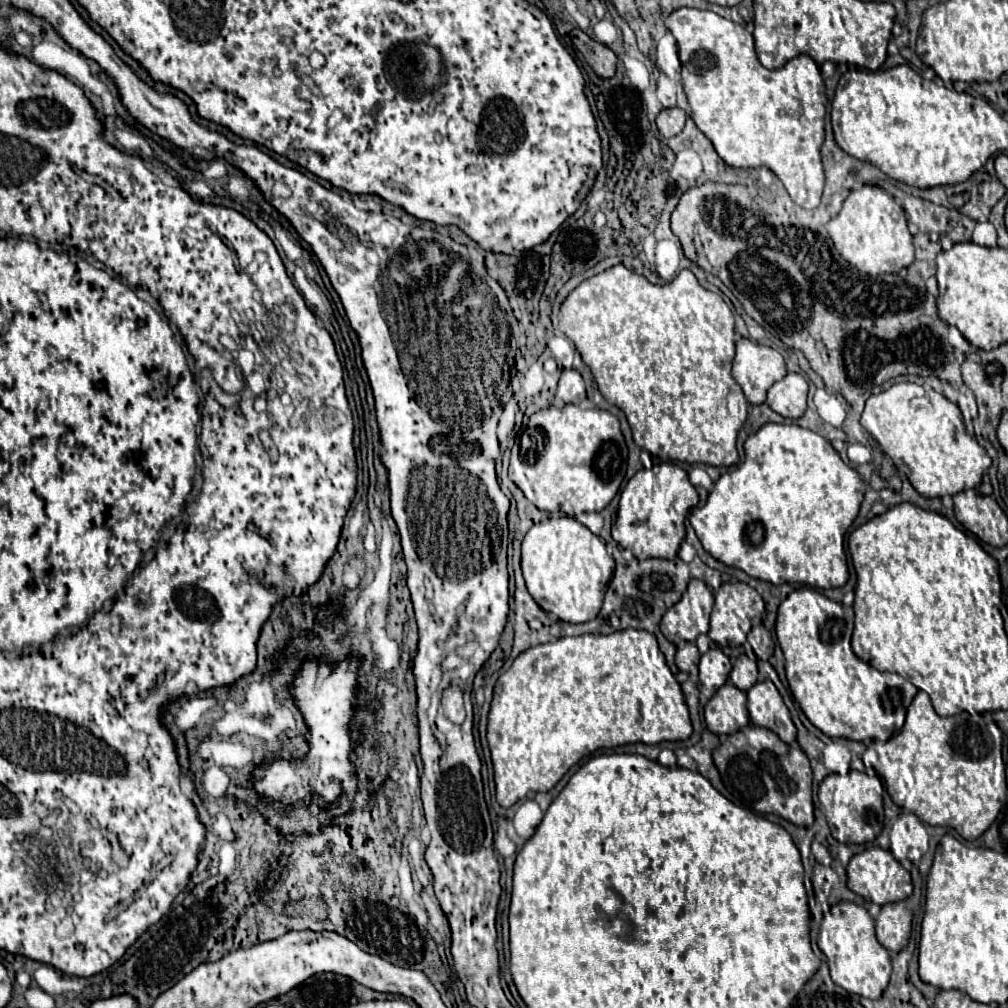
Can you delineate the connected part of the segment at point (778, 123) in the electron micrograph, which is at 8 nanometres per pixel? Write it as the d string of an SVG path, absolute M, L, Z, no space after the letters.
M677 9L667 21L667 29L677 39L679 59L681 59L681 81L685 95L691 105L691 117L703 135L713 143L715 151L731 167L767 167L785 185L791 199L803 209L815 209L823 195L823 167L819 147L823 143L825 107L827 95L821 71L809 55L799 55L791 59L785 67L769 71L765 69L757 55L753 35L739 23L733 23L713 11L701 9Z

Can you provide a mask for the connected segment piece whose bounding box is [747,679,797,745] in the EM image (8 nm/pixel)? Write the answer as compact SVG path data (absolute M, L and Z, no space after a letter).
M769 679L755 683L747 691L747 709L753 725L773 731L788 745L796 742L797 729L790 712L785 707L777 687Z

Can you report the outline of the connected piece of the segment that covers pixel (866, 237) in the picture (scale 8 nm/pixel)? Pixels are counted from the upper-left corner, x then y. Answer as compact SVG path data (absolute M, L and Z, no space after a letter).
M863 185L861 189L851 191L843 201L839 215L827 223L827 233L845 261L869 275L899 273L913 263L913 237L907 229L905 213L895 199L877 185Z

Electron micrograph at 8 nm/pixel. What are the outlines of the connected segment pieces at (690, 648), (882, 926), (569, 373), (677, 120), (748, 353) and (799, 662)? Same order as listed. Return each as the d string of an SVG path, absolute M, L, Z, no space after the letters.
M685 643L683 647L677 649L677 655L675 655L675 663L679 667L679 671L687 673L693 677L695 681L695 675L697 675L697 665L699 665L699 651L695 647L695 643Z
M905 901L887 903L881 907L881 913L877 917L877 941L887 949L899 953L907 943L911 935L911 911L907 909Z
M565 369L559 385L557 385L557 397L563 399L565 403L579 405L585 399L585 381L579 371L575 369Z
M671 107L671 109L663 109L659 115L657 115L657 129L663 137L673 137L677 135L683 125L685 125L685 111L679 109L679 107Z
M749 339L737 341L733 379L743 389L751 405L765 403L769 387L787 375L785 359L773 347L757 345Z
M809 587L795 589L779 605L775 633L785 655L785 671L791 693L797 699L803 713L807 715L807 719L827 737L845 737L853 741L871 741L871 739L885 741L903 727L907 707L911 705L917 687L897 673L881 673L873 669L853 653L851 649L853 623L849 623L845 607L841 603L831 601Z

